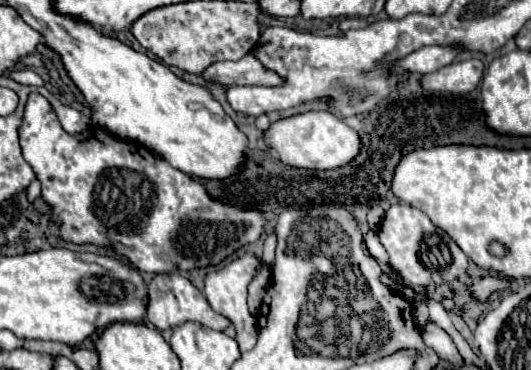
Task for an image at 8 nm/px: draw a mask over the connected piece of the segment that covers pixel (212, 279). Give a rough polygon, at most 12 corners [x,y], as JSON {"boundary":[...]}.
{"boundary":[[251,253],[207,275],[205,297],[235,327],[241,351],[257,343],[247,285]]}

